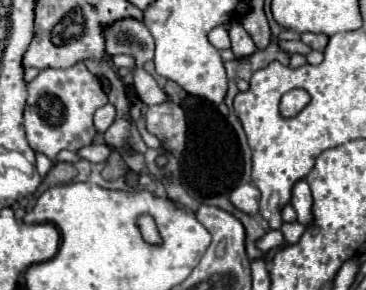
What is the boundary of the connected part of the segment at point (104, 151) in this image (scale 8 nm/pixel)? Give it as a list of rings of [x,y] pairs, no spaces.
[[[90,144],[78,150],[78,154],[90,162],[104,162],[110,156],[110,148],[106,144]]]

